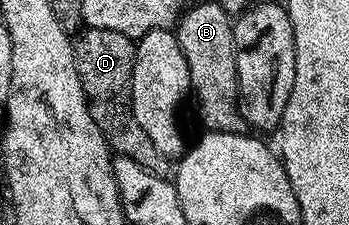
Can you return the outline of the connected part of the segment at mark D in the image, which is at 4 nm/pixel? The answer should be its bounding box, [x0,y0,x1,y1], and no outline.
[75,27,170,176]

